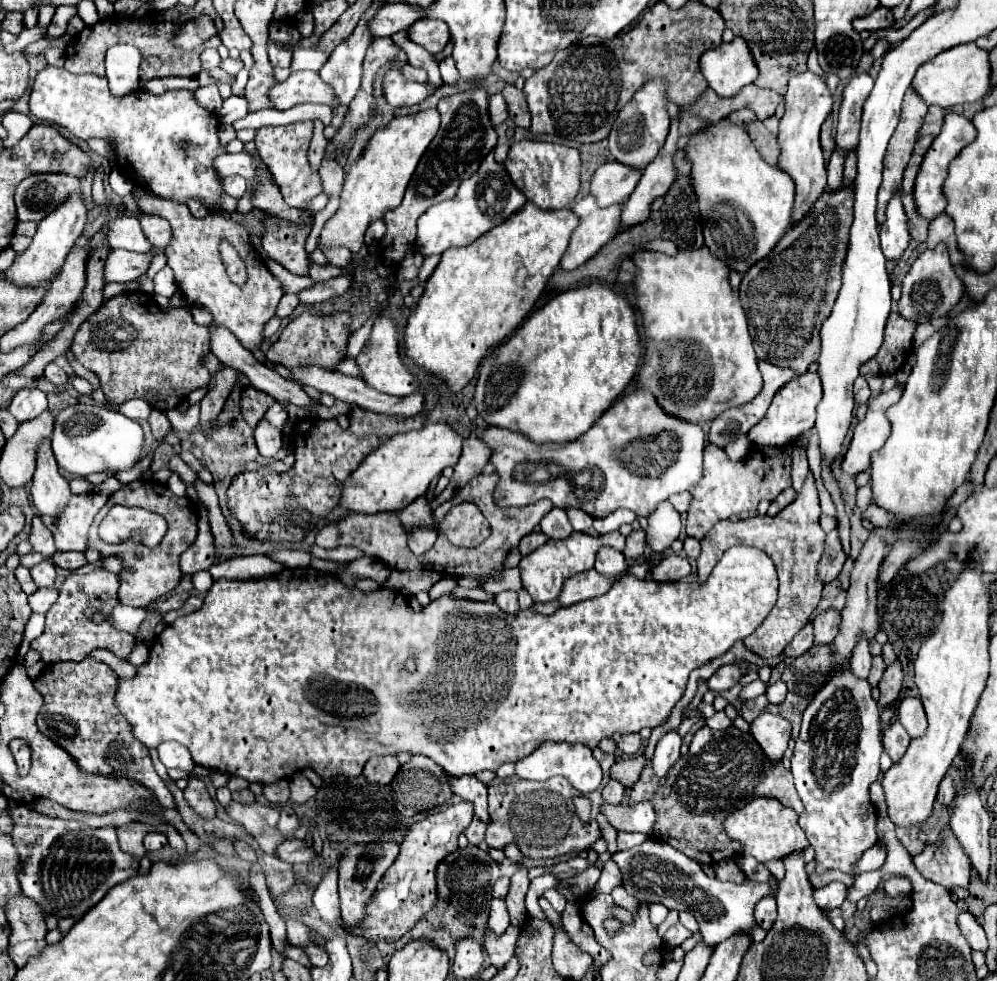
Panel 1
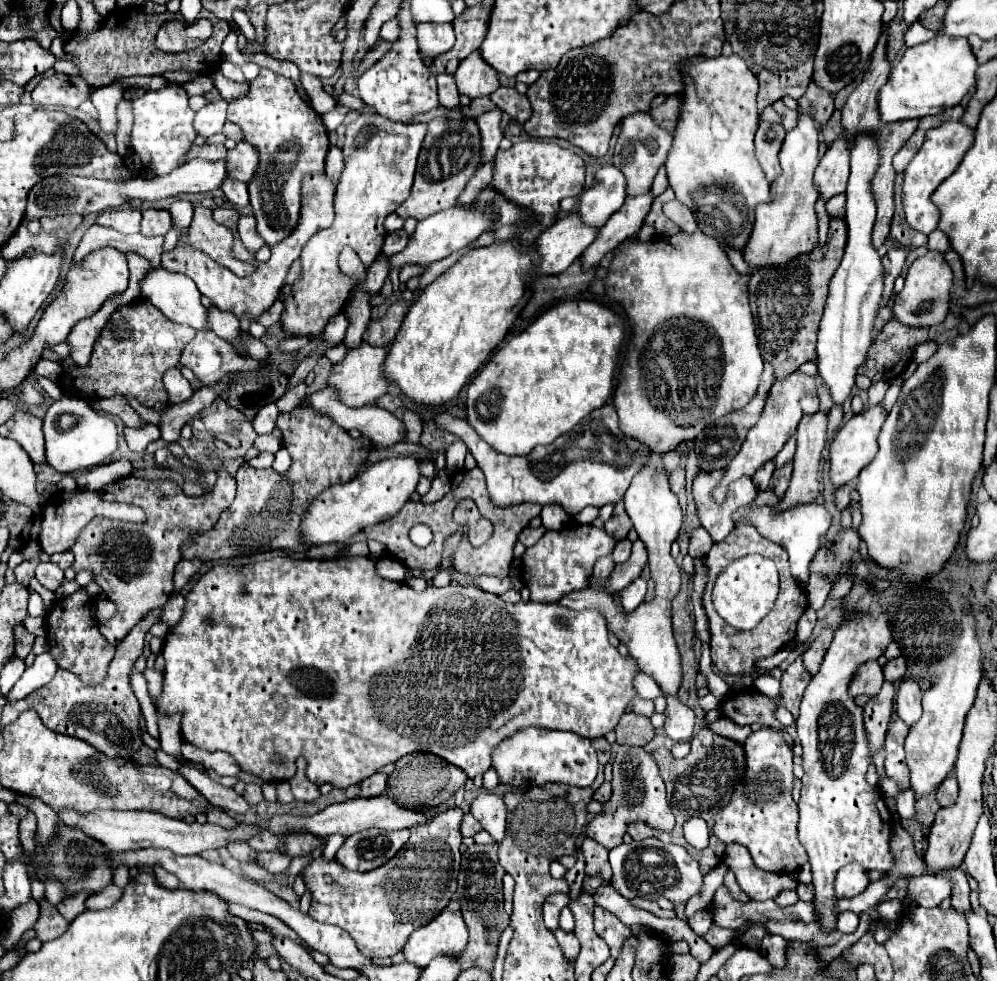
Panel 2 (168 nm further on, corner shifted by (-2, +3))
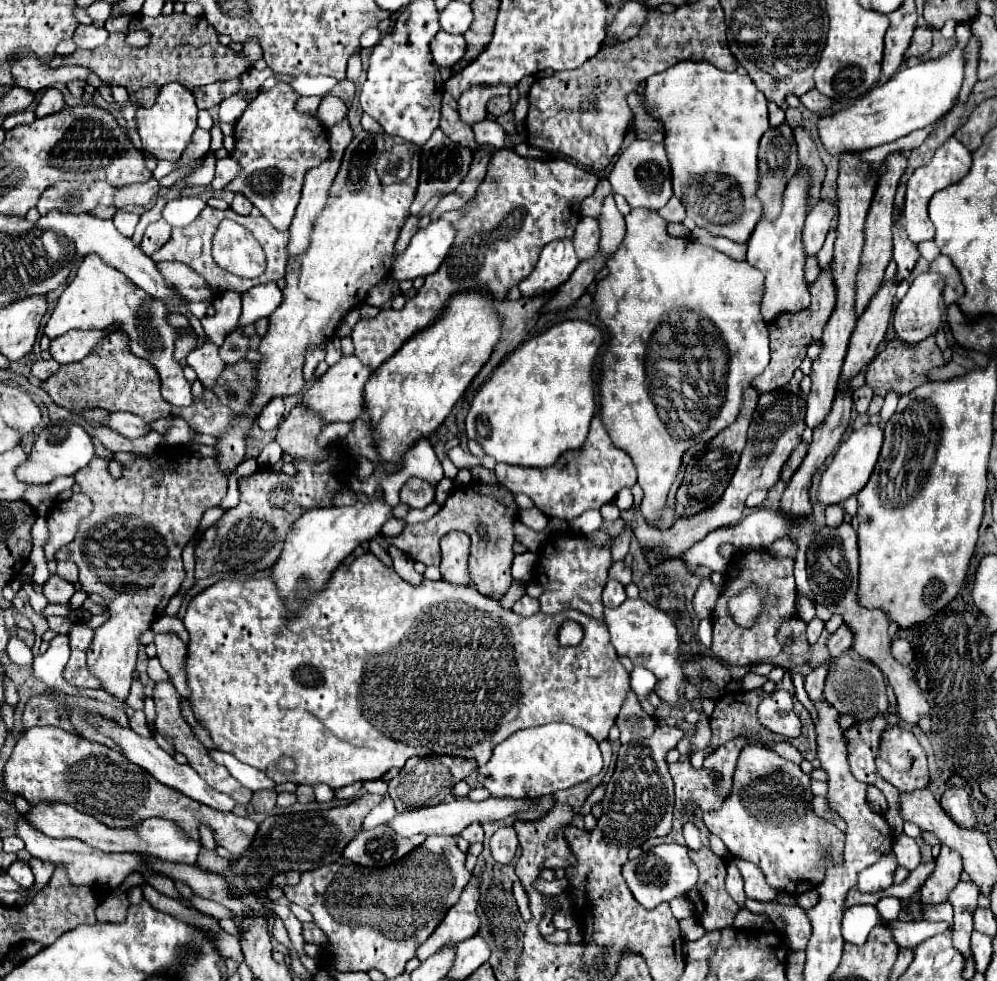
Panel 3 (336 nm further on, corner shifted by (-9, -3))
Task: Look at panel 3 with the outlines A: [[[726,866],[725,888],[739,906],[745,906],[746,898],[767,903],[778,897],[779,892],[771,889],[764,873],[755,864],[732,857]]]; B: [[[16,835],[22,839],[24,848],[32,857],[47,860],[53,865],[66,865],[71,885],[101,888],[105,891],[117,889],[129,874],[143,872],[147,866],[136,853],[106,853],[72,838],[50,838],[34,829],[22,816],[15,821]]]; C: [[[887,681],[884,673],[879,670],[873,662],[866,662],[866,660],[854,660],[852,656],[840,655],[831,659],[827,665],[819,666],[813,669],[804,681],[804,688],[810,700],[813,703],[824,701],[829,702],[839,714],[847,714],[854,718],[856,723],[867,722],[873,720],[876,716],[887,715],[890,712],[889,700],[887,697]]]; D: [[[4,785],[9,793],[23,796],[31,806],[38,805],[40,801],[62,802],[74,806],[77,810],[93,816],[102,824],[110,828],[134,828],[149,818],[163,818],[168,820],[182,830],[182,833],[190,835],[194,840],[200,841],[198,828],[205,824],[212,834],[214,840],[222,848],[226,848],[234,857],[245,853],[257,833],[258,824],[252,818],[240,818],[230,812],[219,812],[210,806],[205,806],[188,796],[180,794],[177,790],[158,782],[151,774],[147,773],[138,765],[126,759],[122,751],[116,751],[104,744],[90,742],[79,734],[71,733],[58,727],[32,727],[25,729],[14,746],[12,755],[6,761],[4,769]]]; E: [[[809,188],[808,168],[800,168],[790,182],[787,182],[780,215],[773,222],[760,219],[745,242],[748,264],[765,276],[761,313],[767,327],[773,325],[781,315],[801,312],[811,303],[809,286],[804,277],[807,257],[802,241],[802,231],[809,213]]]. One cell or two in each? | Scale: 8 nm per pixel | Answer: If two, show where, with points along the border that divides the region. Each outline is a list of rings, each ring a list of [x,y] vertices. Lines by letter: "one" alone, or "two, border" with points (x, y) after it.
A: two, border (731, 858), (741, 874), (742, 889), (747, 897)
B: one
C: two, border (827, 665), (822, 688), (823, 698)
D: one
E: one

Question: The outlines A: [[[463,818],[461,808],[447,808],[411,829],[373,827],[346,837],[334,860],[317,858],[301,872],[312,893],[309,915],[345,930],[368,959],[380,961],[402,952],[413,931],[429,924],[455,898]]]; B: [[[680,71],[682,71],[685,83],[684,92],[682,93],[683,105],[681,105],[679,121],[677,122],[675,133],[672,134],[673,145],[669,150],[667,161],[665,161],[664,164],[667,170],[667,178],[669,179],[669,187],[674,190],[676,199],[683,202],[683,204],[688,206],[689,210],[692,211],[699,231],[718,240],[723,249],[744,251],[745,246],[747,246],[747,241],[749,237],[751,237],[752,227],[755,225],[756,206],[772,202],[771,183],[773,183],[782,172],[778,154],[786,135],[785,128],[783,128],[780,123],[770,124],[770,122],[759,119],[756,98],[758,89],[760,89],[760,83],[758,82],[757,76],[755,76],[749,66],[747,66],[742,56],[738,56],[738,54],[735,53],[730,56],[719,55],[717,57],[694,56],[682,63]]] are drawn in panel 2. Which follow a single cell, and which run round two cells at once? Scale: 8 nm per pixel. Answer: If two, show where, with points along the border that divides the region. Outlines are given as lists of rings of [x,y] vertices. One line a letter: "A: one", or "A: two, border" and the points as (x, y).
A: two, border (410, 829), (405, 843), (381, 866), (374, 869), (349, 870), (336, 858)
B: two, border (759, 119), (753, 136), (755, 156), (770, 183)

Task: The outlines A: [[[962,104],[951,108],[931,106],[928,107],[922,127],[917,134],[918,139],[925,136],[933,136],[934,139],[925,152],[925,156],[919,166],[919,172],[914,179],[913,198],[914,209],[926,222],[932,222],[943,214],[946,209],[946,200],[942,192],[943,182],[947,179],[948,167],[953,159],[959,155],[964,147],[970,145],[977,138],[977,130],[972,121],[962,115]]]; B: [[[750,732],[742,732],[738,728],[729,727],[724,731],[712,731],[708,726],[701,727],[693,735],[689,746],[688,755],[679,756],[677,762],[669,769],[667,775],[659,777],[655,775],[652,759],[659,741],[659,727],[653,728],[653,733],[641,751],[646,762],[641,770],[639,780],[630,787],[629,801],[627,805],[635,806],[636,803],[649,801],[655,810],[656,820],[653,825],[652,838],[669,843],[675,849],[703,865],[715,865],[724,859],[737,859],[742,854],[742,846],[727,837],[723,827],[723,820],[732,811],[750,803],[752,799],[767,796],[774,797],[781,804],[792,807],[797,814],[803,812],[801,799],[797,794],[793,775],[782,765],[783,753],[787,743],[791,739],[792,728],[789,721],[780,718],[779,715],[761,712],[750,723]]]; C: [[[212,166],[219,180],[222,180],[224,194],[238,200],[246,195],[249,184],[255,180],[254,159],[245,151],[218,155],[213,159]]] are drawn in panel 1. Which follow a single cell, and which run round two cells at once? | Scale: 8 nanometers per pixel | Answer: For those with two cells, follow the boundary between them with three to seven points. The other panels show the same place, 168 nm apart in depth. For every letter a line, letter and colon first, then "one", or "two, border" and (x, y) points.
A: two, border (961, 114), (949, 112), (942, 119), (940, 130), (934, 138)
B: two, border (750, 731), (751, 737), (762, 753), (773, 762), (776, 760), (780, 762)
C: two, border (221, 179), (231, 174), (237, 174), (249, 183)

